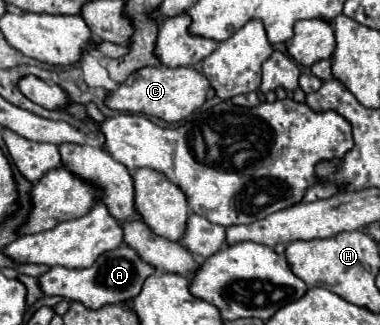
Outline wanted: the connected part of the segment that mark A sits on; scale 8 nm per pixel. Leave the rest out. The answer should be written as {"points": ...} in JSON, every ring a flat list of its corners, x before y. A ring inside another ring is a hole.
{"points":[[121,245,119,249,113,249,111,253,103,253,95,265,87,269,63,269,63,267,53,267,45,275,37,279,39,289,45,295,61,295,69,301,81,301,89,309,99,309,109,303,129,303,139,291,143,281,153,275,155,269,147,265,135,249]]}

